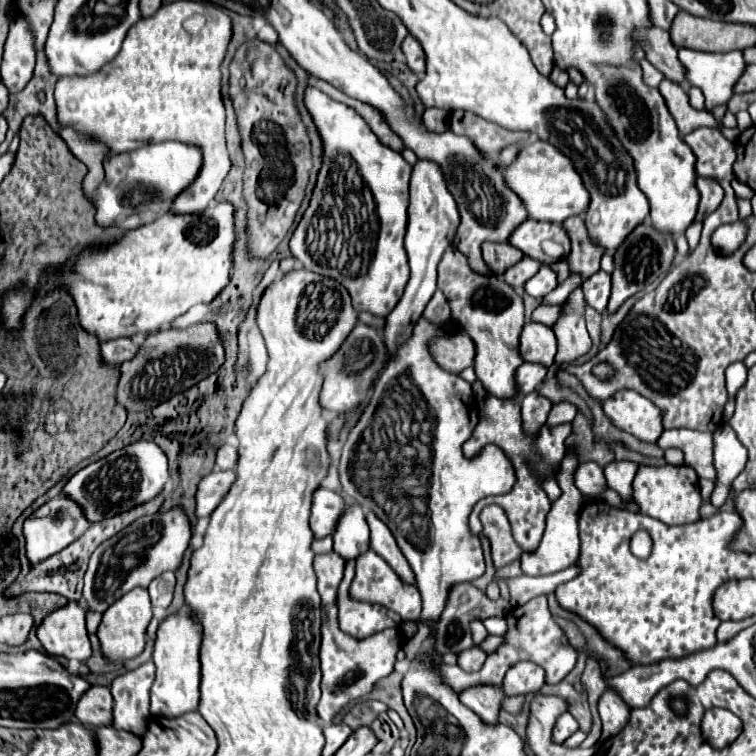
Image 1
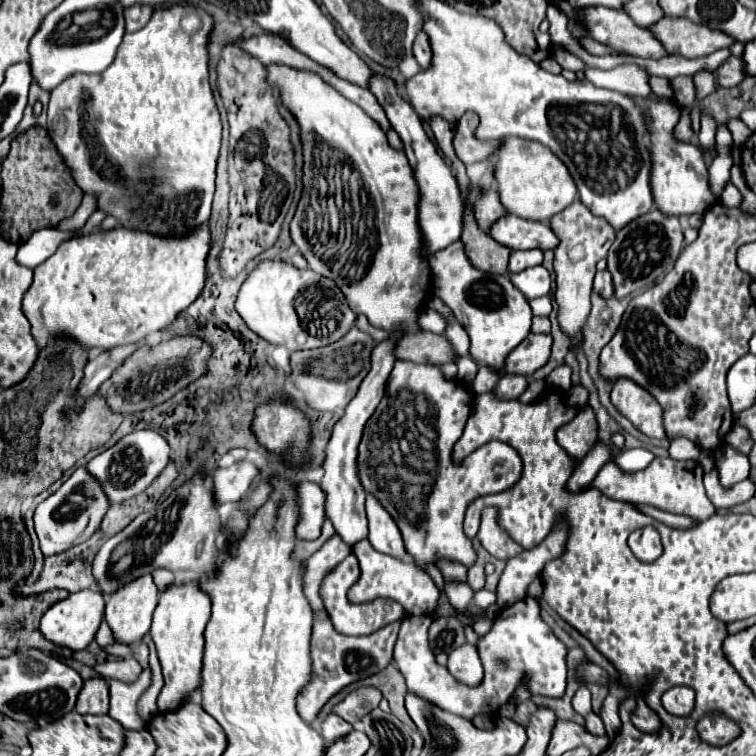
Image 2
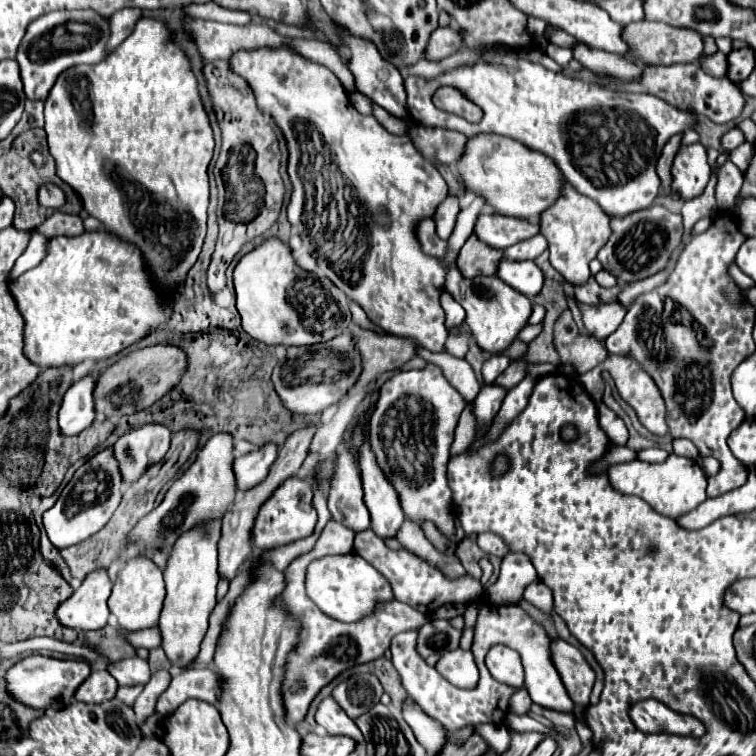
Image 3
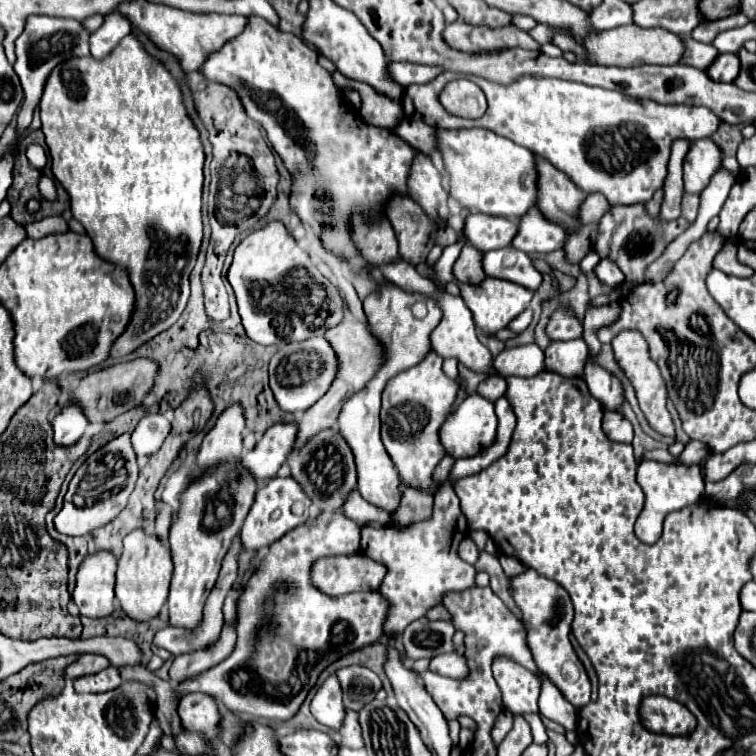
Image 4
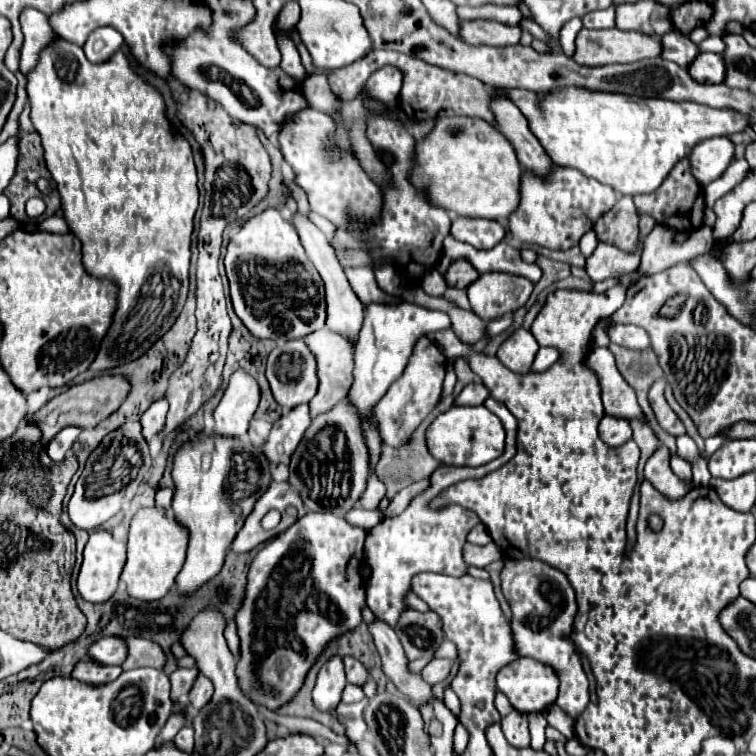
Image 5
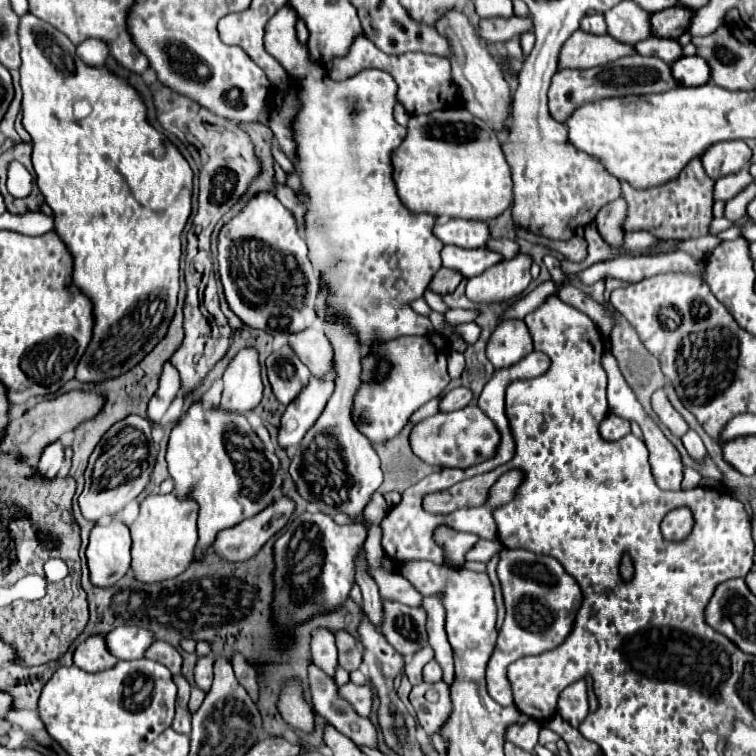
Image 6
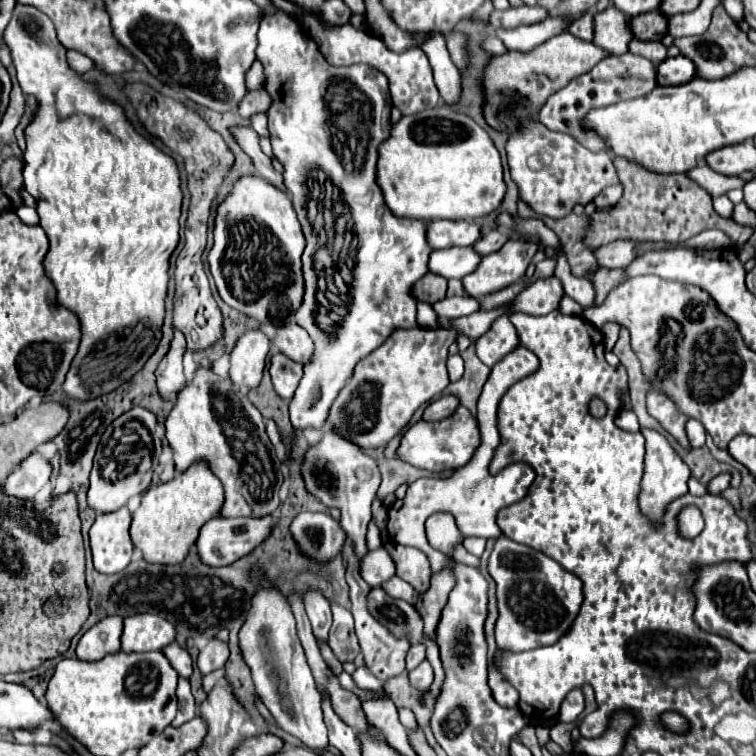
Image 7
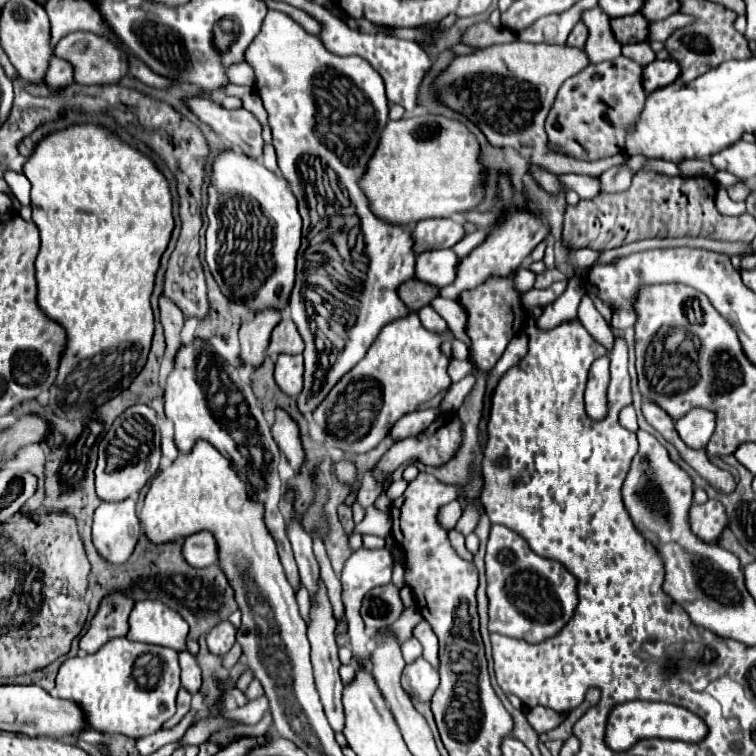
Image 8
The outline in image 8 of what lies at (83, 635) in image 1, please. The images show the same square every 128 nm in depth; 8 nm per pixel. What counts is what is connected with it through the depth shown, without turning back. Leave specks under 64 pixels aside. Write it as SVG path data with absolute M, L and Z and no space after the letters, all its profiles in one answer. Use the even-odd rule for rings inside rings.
M132 498L126 502L102 502L94 514L92 542L110 564L124 564L140 538L140 520Z

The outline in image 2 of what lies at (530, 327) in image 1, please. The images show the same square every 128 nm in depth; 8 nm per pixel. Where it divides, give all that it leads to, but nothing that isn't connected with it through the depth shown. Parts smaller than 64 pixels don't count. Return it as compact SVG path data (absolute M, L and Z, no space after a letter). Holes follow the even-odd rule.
M530 332L518 348L514 348L506 360L508 374L526 374L532 376L538 368L542 368L550 358L552 336L550 334L534 334Z

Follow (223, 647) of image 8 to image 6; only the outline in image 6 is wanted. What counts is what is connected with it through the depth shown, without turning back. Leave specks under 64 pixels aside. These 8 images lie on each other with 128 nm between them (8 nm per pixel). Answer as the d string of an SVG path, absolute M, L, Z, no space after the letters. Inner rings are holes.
M200 658L196 662L196 668L194 668L194 680L196 680L196 686L204 692L210 690L212 686L212 664L214 664L214 658Z

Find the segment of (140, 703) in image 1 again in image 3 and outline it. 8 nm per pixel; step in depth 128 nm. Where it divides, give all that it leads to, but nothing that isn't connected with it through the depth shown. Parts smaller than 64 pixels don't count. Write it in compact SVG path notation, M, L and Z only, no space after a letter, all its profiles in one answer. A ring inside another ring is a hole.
M138 684L138 686L120 686L120 688L116 690L116 698L118 698L120 702L132 706L134 700L138 698L138 694L142 692L142 688L144 688L142 684Z

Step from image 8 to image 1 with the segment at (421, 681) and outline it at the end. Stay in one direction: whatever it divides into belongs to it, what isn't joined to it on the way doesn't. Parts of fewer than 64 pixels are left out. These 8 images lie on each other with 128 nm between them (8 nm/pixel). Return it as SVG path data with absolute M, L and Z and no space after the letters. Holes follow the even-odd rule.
M472 646L470 650L464 650L460 656L458 656L458 666L466 672L476 672L484 666L484 660L486 660L486 652L478 646Z

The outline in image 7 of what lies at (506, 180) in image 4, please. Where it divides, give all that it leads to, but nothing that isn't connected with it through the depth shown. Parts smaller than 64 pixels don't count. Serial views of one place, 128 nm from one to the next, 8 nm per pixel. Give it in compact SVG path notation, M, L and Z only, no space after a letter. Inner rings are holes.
M440 106L440 108L424 110L424 112L414 114L414 116L402 116L402 120L392 126L390 138L380 146L378 184L382 186L382 194L386 198L386 204L390 206L390 210L394 210L394 214L404 216L404 218L418 218L418 220L424 220L424 222L426 220L438 220L438 218L448 218L448 220L466 220L468 218L468 220L476 220L476 218L488 216L494 210L498 210L498 206L502 204L504 194L506 194L506 184L504 184L504 178L502 178L502 160L500 160L500 154L498 154L498 150L496 150L490 134L482 126L478 126L468 114L456 112L450 106Z

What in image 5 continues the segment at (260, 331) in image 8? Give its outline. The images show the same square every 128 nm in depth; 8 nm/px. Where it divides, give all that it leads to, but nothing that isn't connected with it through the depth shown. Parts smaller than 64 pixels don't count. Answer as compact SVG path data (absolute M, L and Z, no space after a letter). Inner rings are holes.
M242 370L232 374L222 400L214 410L212 432L216 436L228 436L228 438L244 436L258 408L258 400L260 400L258 382Z

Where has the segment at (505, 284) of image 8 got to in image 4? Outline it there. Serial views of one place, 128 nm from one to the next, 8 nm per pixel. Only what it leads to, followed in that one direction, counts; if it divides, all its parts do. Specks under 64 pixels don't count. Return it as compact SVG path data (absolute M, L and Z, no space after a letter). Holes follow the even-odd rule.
M518 346L512 350L504 350L494 358L494 370L498 376L536 376L542 372L544 366L544 352L536 346Z

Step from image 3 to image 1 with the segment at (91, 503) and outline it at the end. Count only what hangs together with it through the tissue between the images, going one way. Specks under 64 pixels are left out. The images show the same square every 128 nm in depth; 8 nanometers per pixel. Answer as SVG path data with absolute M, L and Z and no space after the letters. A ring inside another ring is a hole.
M58 496L54 500L48 500L32 516L28 516L22 526L22 534L26 540L26 556L28 556L30 564L38 564L38 562L50 558L52 554L64 550L68 544L78 540L80 534L84 534L88 526L90 524L86 522L80 506L74 506L74 502L70 502L68 498Z

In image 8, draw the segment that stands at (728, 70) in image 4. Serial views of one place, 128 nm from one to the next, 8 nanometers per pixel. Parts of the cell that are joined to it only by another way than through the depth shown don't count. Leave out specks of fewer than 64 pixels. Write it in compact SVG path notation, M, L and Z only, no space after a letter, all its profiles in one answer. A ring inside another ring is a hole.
M654 60L644 66L644 88L646 92L654 92L670 82L676 82L680 76L680 66L674 60Z

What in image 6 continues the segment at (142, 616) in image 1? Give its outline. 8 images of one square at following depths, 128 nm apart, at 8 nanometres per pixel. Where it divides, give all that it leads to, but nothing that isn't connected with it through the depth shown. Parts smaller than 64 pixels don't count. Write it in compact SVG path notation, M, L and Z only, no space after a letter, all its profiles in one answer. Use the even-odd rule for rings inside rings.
M150 494L140 502L138 518L130 526L132 534L132 574L138 582L156 584L182 574L194 556L194 542L198 538L196 530L194 502L178 502L172 494Z

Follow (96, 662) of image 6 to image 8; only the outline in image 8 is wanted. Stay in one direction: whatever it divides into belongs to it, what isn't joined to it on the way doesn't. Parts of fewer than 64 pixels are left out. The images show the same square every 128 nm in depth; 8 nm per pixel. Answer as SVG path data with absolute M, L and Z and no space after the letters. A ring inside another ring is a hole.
M110 594L102 600L98 614L92 618L88 632L80 638L80 650L86 654L94 654L112 638L126 636L128 630L128 616L134 608L132 598L124 594Z

